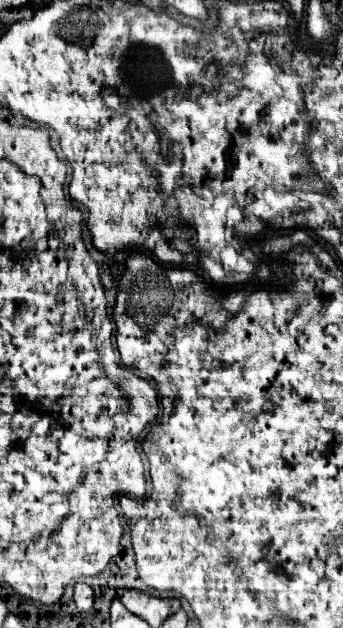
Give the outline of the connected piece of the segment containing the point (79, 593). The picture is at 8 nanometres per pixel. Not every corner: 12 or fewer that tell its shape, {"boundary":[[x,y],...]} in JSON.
{"boundary":[[84,582],[74,586],[74,602],[80,612],[88,612],[94,592],[84,590]]}

